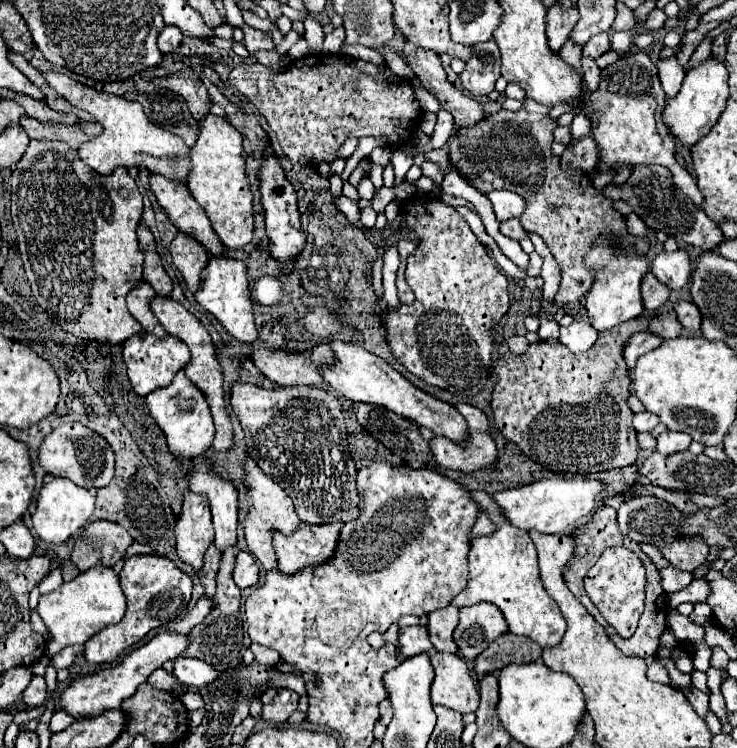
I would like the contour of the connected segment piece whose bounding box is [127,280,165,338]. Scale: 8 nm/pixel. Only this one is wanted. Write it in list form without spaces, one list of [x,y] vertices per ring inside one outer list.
[[[141,280],[139,286],[135,286],[129,294],[127,294],[127,308],[133,314],[133,318],[143,326],[143,330],[153,332],[157,336],[165,336],[165,330],[161,326],[161,322],[155,318],[155,314],[149,308],[149,300],[155,296],[155,290],[151,286],[145,284],[145,280]]]

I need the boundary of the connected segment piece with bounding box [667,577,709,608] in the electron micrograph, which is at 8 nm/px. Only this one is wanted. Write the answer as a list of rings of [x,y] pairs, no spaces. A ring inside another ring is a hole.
[[[702,577],[693,580],[683,590],[677,590],[677,592],[669,594],[667,596],[667,602],[669,602],[669,608],[677,608],[683,602],[691,602],[693,604],[705,602],[708,595],[708,582]]]

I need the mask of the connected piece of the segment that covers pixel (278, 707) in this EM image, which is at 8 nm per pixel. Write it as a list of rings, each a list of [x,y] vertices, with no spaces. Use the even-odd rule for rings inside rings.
[[[279,690],[279,694],[277,694],[277,698],[271,702],[271,704],[267,704],[267,706],[263,706],[263,712],[261,712],[261,718],[263,720],[273,720],[273,722],[287,722],[287,718],[295,712],[295,708],[297,708],[297,694],[295,694],[295,700],[291,702],[291,700],[287,700],[285,698],[285,690]]]

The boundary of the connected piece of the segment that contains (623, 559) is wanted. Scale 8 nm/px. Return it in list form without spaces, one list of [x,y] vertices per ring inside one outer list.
[[[607,548],[597,560],[597,564],[585,576],[585,590],[591,602],[601,610],[607,622],[615,626],[623,638],[629,638],[637,628],[637,622],[645,606],[643,588],[645,588],[645,566],[627,548]]]

